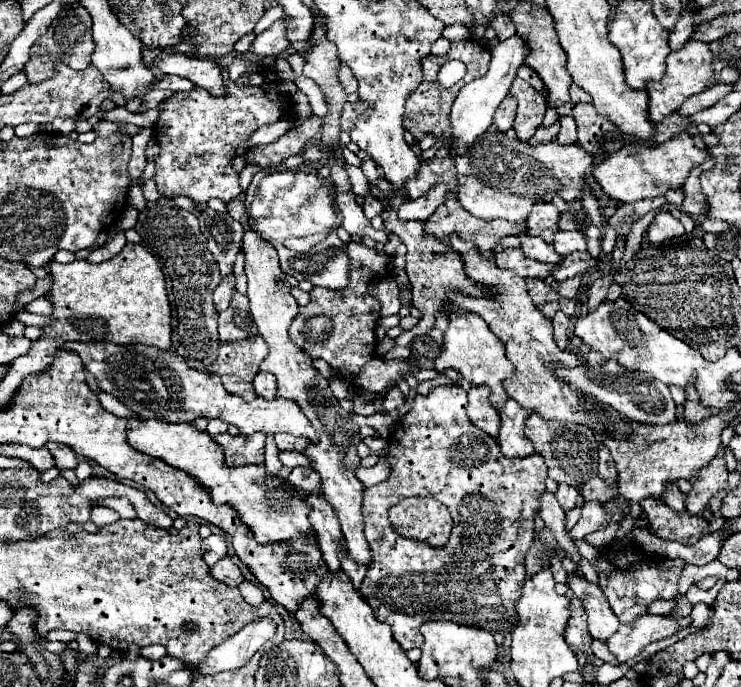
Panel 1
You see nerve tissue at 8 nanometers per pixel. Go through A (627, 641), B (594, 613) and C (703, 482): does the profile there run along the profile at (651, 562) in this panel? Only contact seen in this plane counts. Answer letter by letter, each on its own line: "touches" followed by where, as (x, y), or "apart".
A: touches (633, 621)
B: touches (608, 604)
C: apart

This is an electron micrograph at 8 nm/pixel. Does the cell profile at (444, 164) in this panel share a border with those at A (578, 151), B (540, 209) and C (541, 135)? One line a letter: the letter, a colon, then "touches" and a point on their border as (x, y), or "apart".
A: touches (456, 177)
B: apart
C: apart

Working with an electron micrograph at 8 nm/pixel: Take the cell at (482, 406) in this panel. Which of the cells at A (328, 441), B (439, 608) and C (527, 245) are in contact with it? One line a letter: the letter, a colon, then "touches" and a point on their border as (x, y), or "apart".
A: apart
B: touches (472, 421)
C: apart

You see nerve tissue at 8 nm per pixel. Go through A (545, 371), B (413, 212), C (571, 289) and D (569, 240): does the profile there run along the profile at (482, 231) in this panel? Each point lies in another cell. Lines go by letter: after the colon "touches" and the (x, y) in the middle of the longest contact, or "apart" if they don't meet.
A: touches (468, 241)
B: touches (434, 210)
C: apart
D: apart

